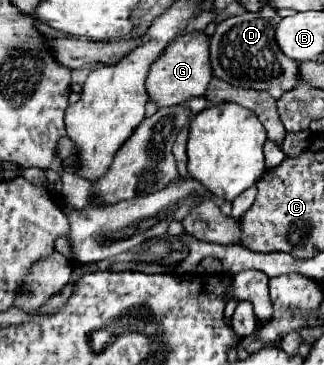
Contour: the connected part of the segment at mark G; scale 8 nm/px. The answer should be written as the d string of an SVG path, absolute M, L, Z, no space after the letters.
M185 32L179 40L173 40L161 56L151 64L147 74L147 96L155 102L157 108L183 104L191 98L203 96L207 84L211 80L211 64L209 64L209 38L203 32Z

